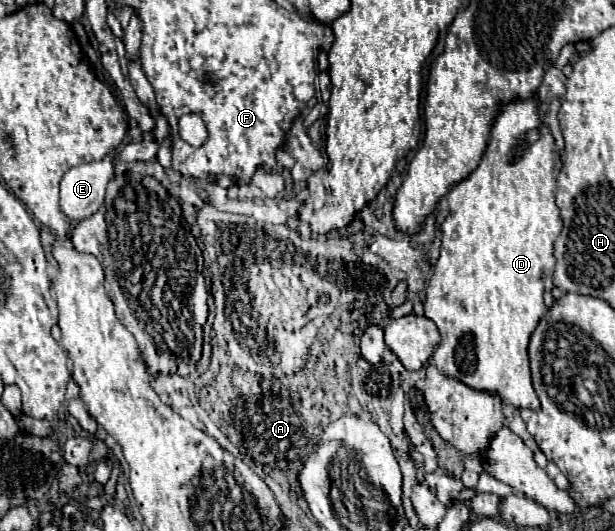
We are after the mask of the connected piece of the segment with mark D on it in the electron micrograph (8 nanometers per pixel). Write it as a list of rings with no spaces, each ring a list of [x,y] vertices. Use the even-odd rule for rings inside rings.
[[[532,96],[526,100],[504,102],[494,118],[490,142],[478,168],[448,192],[450,216],[442,224],[440,258],[434,264],[432,278],[426,288],[424,314],[440,330],[440,344],[432,356],[438,370],[476,390],[498,392],[504,404],[512,404],[516,408],[540,408],[530,380],[528,340],[546,312],[542,300],[542,272],[553,270],[556,262],[554,240],[562,230],[560,208],[554,202],[556,176],[560,168],[560,152],[540,112],[540,98]],[[530,130],[538,130],[540,134],[532,144],[522,138]]]

